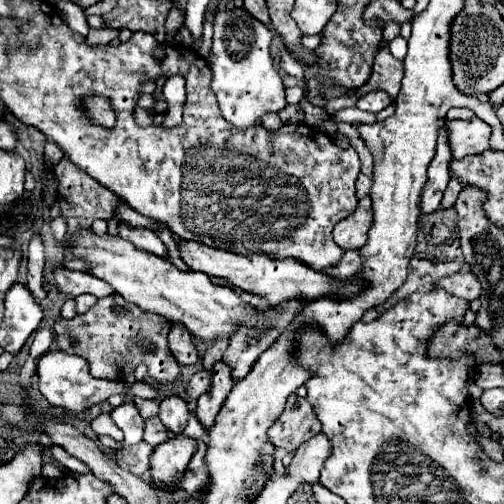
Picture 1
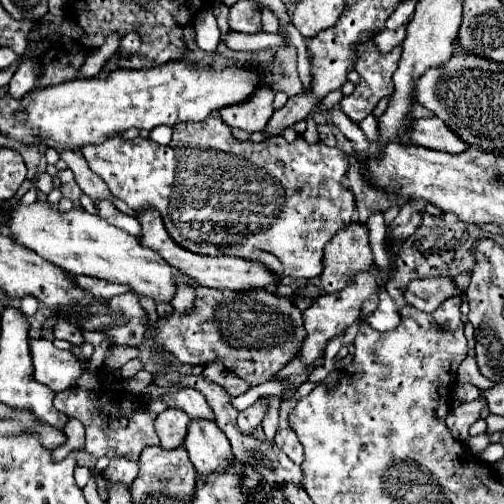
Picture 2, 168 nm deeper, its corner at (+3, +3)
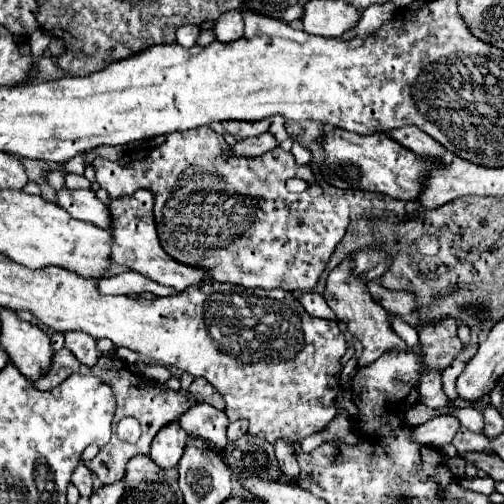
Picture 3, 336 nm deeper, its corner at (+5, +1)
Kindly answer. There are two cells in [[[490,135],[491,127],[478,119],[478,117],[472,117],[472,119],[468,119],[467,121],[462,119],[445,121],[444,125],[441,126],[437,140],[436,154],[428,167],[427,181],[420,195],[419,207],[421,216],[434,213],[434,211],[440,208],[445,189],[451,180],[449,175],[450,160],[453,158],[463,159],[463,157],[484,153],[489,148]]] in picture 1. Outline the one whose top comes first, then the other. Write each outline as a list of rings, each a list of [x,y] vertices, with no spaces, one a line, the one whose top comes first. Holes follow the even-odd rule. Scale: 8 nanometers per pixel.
[[[472,117],[467,121],[446,120],[444,126],[448,135],[449,151],[453,158],[463,159],[488,150],[491,127],[478,117]]]
[[[443,125],[438,135],[436,154],[428,167],[427,181],[420,195],[421,216],[434,213],[440,208],[445,189],[451,180],[449,164],[452,159],[452,153],[449,151],[448,135]]]

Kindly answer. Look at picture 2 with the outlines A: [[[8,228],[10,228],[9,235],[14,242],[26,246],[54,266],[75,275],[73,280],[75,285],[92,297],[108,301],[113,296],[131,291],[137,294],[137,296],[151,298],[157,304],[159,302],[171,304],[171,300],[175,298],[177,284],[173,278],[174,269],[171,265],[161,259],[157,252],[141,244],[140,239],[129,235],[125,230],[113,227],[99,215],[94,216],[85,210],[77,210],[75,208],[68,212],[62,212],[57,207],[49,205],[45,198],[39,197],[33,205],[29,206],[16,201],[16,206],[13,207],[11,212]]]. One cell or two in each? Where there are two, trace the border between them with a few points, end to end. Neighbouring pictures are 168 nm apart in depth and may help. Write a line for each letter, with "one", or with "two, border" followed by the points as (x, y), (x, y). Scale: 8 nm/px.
A: two, border (75, 275), (90, 275), (106, 281), (124, 283), (130, 290)

